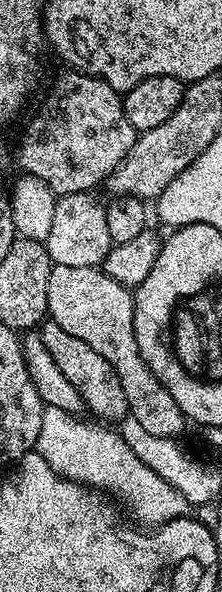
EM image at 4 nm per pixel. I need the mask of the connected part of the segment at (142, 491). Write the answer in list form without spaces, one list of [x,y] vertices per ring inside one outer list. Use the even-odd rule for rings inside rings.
[[[45,407],[42,430],[38,430],[35,451],[46,458],[46,462],[59,476],[65,476],[89,490],[105,488],[110,495],[132,504],[131,519],[137,525],[159,526],[189,515],[190,505],[187,498],[150,466],[146,466],[123,441],[119,431],[112,429],[111,432],[108,429],[111,427],[91,423],[87,424],[80,416],[71,416],[61,408]]]

